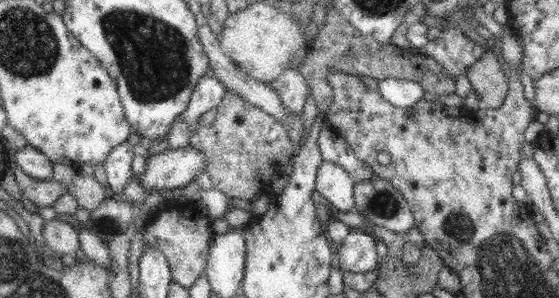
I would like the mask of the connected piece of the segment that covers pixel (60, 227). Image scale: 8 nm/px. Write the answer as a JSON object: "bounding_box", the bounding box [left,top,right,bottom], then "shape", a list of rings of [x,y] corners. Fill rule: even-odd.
{"bounding_box":[41,220,79,259],"shape":[[[44,220],[41,235],[52,253],[60,253],[67,259],[79,249],[79,236],[70,224],[60,220]]]}

